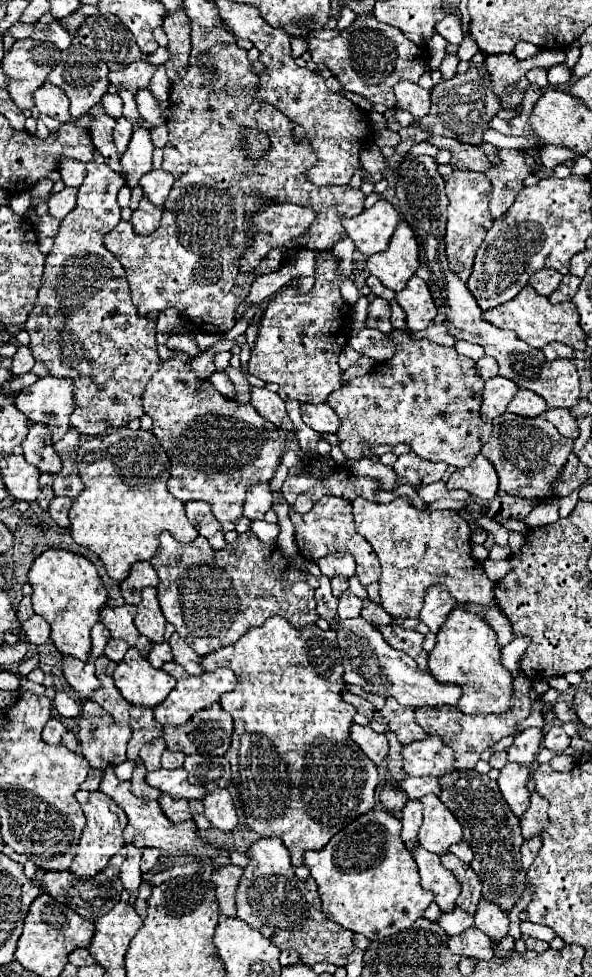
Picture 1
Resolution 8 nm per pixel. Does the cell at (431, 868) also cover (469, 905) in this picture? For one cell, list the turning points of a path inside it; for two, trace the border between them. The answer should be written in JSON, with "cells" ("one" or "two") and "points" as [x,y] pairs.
{"cells":"two","points":[[440,857],[440,862],[444,865],[444,868],[450,870],[456,876],[457,881],[460,881],[461,892],[456,900],[457,905]]}

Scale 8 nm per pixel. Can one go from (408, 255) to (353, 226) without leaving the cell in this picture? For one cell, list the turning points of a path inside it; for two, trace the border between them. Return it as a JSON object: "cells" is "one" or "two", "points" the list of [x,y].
{"cells":"two","points":[[368,257],[385,252],[388,249],[390,240],[401,221]]}

